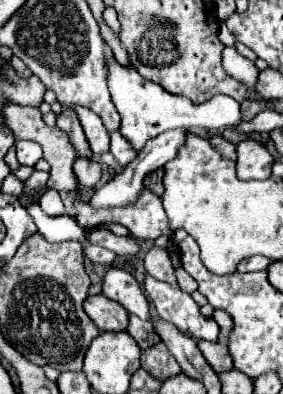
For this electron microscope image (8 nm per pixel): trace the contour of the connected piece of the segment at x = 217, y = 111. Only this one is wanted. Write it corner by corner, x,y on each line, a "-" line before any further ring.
104,43
104,59
106,59
106,69
108,69
108,89
112,95
112,101
122,117
122,125
120,131
124,137
128,137
128,141
134,145
134,149
142,149
142,145
150,139
156,137
168,129
178,129
178,127
186,127
186,129
226,129
226,127
236,127
240,125
244,119
240,115
240,103
232,97
226,95
218,95
212,97
210,101
202,103
202,105
194,105
192,101
188,101
182,95
172,95
166,89
162,89
158,83
144,79
142,75
136,73
134,67
126,67
120,65
110,49
108,43

